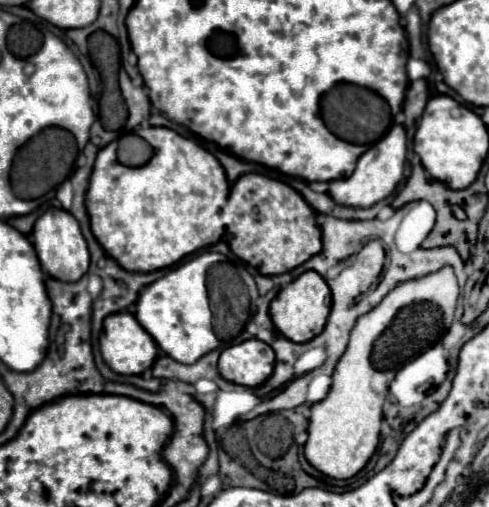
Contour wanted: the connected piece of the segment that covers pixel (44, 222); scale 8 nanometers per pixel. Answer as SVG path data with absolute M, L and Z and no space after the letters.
M47 209L33 227L33 245L37 251L37 257L41 261L41 267L55 279L59 281L79 281L87 269L89 269L89 249L87 243L81 235L81 227L77 219L63 209Z

